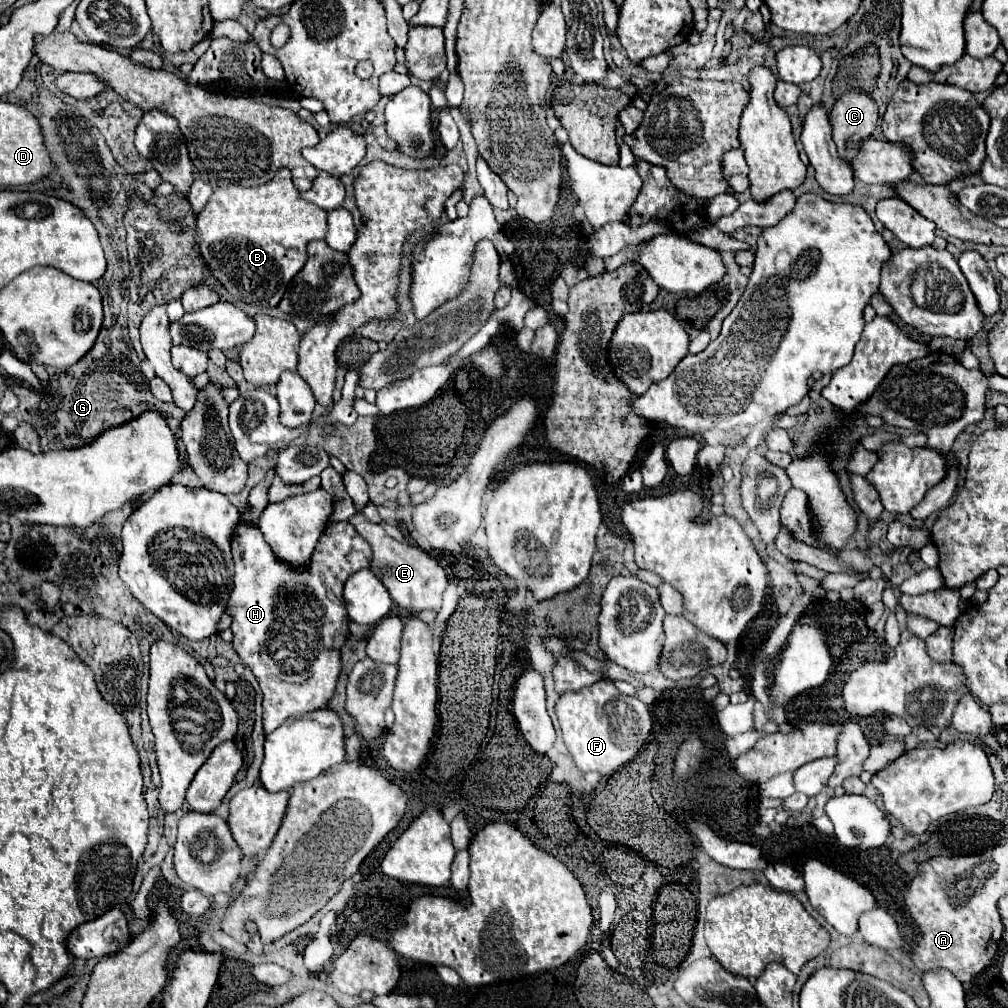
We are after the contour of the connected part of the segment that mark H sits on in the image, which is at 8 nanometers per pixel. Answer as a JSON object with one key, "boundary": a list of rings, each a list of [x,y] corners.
{"boundary":[[[240,522],[232,538],[236,562],[234,590],[226,614],[232,618],[232,646],[256,676],[264,694],[264,732],[274,732],[286,718],[324,708],[342,672],[342,646],[350,634],[342,590],[348,576],[368,568],[370,544],[350,522],[328,524],[306,566],[292,568],[278,560],[254,524]]]}

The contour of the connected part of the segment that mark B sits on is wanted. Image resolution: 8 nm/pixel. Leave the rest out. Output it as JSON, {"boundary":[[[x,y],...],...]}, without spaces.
{"boundary":[[[282,168],[268,184],[256,188],[214,188],[206,208],[196,214],[196,228],[200,238],[200,254],[208,264],[214,278],[236,298],[246,304],[256,304],[262,308],[276,308],[284,296],[284,290],[292,276],[306,262],[306,244],[310,240],[320,240],[326,234],[326,212],[300,198],[300,192],[292,184],[290,170]]]}

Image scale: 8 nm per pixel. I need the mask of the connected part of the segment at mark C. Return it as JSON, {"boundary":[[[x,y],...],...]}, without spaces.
{"boundary":[[[844,94],[830,112],[830,124],[834,128],[832,138],[838,148],[838,156],[844,162],[852,162],[864,140],[868,140],[878,124],[878,108],[866,94]]]}

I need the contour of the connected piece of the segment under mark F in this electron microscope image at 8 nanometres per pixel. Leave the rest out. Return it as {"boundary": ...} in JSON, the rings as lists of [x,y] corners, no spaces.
{"boundary":[[[600,680],[578,692],[564,692],[556,702],[556,716],[562,728],[564,744],[592,788],[636,756],[644,742],[650,740],[654,724],[650,708],[636,696],[620,694],[610,680]]]}

